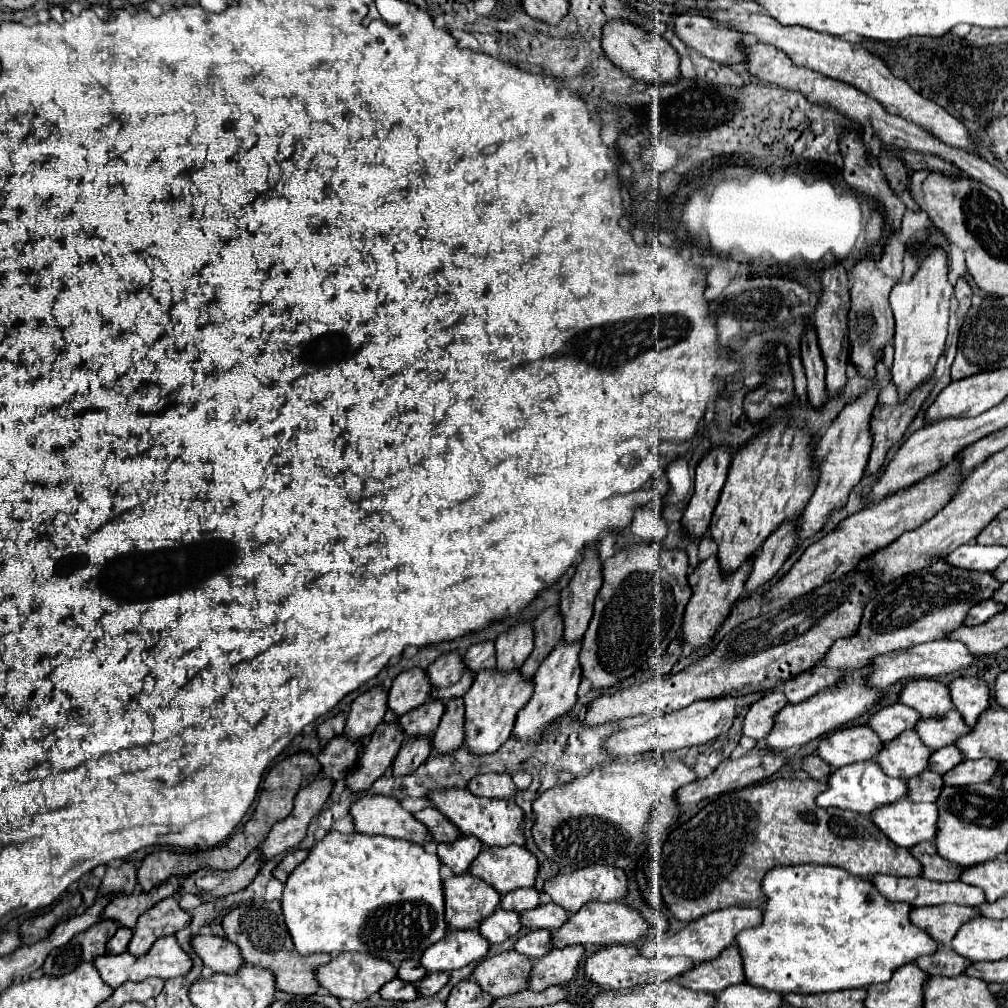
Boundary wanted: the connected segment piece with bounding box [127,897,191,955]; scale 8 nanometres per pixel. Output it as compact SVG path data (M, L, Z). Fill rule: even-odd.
M173 897L163 899L157 905L153 905L153 909L149 909L139 917L127 951L131 955L143 955L149 951L155 939L175 935L179 929L187 927L189 921L191 921L191 915L183 911Z

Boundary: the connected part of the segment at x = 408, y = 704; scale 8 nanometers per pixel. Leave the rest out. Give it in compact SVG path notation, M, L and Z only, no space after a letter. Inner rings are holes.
M413 667L395 677L389 689L389 709L393 709L395 715L405 715L407 711L423 705L429 697L431 697L431 683L427 681L427 671L423 671L421 667Z

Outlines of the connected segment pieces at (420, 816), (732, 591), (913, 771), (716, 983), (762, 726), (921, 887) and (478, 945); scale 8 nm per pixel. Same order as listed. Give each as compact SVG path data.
M425 807L423 811L415 813L415 819L421 821L427 831L433 835L433 841L435 843L451 843L455 839L461 837L461 831L455 829L453 823L449 823L437 809L433 807Z
M711 555L711 557L707 557L705 561L701 561L701 563L693 569L693 573L689 575L689 585L691 585L691 589L693 589L693 597L691 597L691 601L687 603L685 617L683 617L683 627L681 627L681 635L683 635L683 641L685 641L685 643L689 643L691 647L703 647L703 645L707 645L707 643L711 641L715 629L717 629L717 627L723 623L723 619L727 617L729 607L731 607L731 605L737 601L737 597L743 593L743 585L747 583L747 577L751 575L751 561L753 561L753 557L751 557L749 561L745 561L737 571L733 571L733 573L723 573L723 569L721 569L721 565L719 565L719 557L717 557L717 555Z
M915 731L901 733L895 741L885 741L883 749L875 755L875 763L881 765L889 777L913 777L927 769L927 759L933 751L921 743Z
M729 945L723 949L723 953L711 961L703 961L693 965L689 971L685 971L679 977L679 983L696 991L709 991L717 993L729 985L743 983L743 965L739 957L739 949L735 945Z
M775 689L749 705L749 711L743 717L743 735L759 741L773 727L773 715L787 705L787 699L781 689Z
M873 875L871 883L889 901L907 901L911 907L925 905L969 905L975 907L985 901L979 887L967 885L963 881L929 881L923 877L893 877L893 875Z
M475 929L447 931L443 939L431 945L421 955L421 965L427 971L453 971L465 967L471 961L481 961L489 949L485 937Z

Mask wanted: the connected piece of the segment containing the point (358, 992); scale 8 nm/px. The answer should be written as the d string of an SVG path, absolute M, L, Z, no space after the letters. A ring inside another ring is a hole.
M361 952L339 953L327 965L321 965L321 969L315 969L315 979L319 981L321 987L325 987L335 997L345 997L353 1001L367 999L371 993L377 993L393 977L395 977L395 965Z

